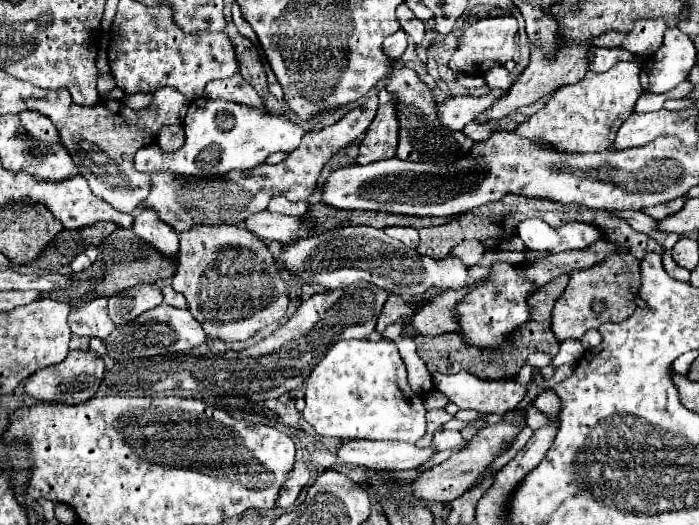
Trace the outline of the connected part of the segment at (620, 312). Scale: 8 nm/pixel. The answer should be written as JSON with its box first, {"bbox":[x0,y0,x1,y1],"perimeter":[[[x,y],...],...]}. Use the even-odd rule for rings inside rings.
{"bbox":[553,254,641,342],"perimeter":[[[611,254],[603,262],[597,262],[589,268],[569,272],[569,284],[563,296],[555,302],[553,308],[553,334],[559,342],[567,338],[581,338],[587,330],[599,328],[603,322],[621,322],[629,318],[635,310],[633,300],[639,294],[641,276],[639,276],[639,260],[629,258],[631,254]],[[595,300],[605,300],[605,310],[595,312],[591,306]]]}

